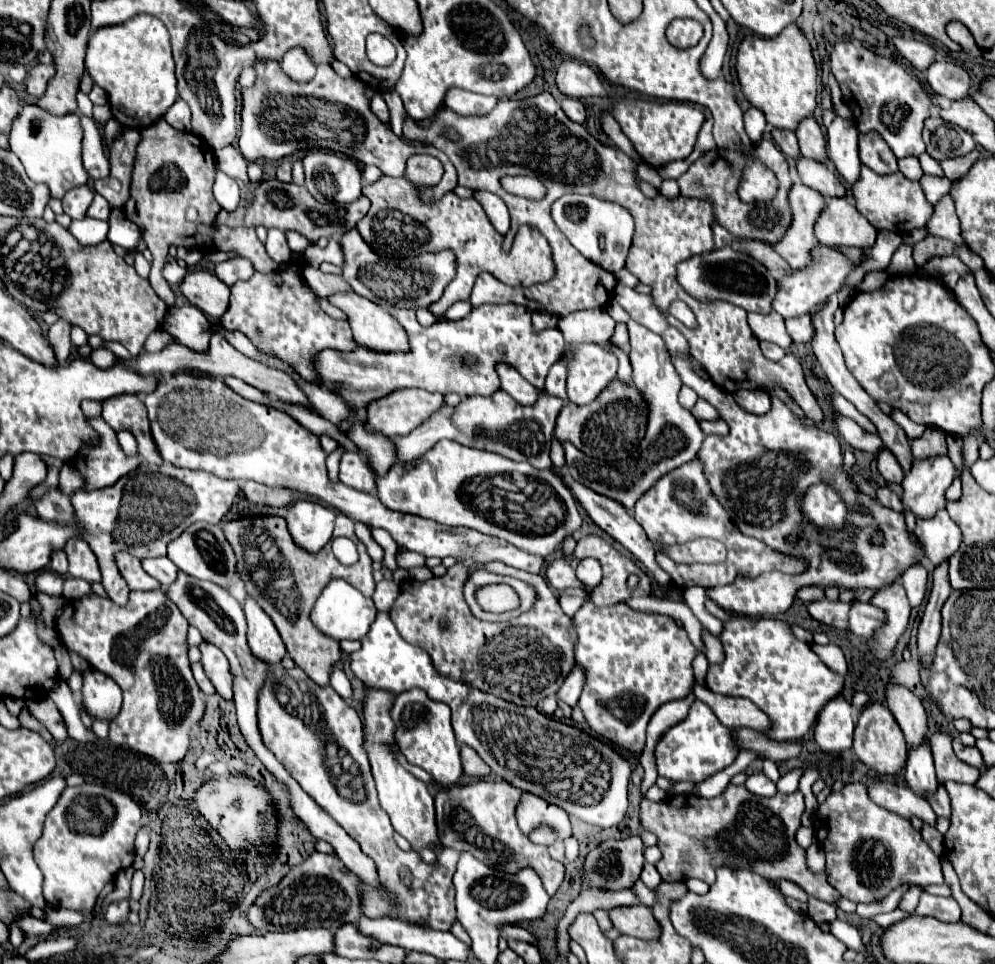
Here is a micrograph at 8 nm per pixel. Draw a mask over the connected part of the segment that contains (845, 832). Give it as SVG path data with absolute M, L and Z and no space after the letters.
M850 782L842 790L832 792L814 816L816 838L826 854L828 882L852 902L884 900L900 884L932 886L942 884L940 858L912 828L910 820L874 806L866 794L866 786Z

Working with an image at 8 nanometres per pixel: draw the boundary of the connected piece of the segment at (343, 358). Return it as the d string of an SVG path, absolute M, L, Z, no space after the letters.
M511 303L504 304L504 306L486 304L486 306L472 310L462 320L454 320L454 322L438 320L436 324L432 324L428 328L420 326L416 320L416 314L410 310L390 310L390 314L394 314L394 318L398 318L398 322L402 322L404 330L408 332L410 346L412 346L410 354L374 354L372 350L362 350L362 346L356 346L356 350L352 354L324 350L316 362L316 370L318 370L318 374L322 374L324 386L328 390L336 392L336 396L344 398L346 402L354 402L360 410L366 408L366 404L370 400L378 400L398 388L422 388L422 390L440 392L440 394L456 392L460 396L492 396L500 388L498 374L494 368L496 362L512 364L532 386L542 390L544 378L546 378L550 366L562 358L564 348L566 348L566 342L564 342L562 334L558 334L558 330L534 332L531 311Z

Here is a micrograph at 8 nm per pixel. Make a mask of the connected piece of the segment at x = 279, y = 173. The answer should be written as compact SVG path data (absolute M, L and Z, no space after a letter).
M284 159L276 170L276 177L284 183L292 181L292 163L289 159Z

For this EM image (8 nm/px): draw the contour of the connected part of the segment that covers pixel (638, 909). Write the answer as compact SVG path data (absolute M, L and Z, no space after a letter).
M620 906L612 908L610 920L616 930L622 934L642 938L642 940L654 940L660 934L660 926L652 916L652 910L646 910L646 906Z

